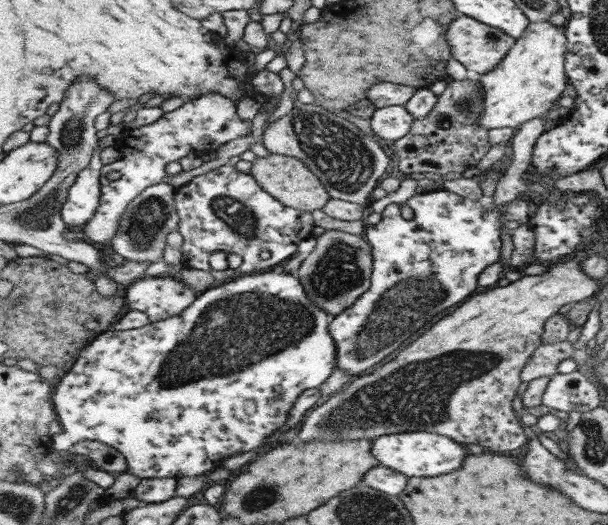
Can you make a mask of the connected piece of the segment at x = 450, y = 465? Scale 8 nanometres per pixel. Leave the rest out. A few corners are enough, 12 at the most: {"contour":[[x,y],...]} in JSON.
{"contour":[[428,431],[383,435],[381,466],[408,477],[456,471],[470,455]]}

